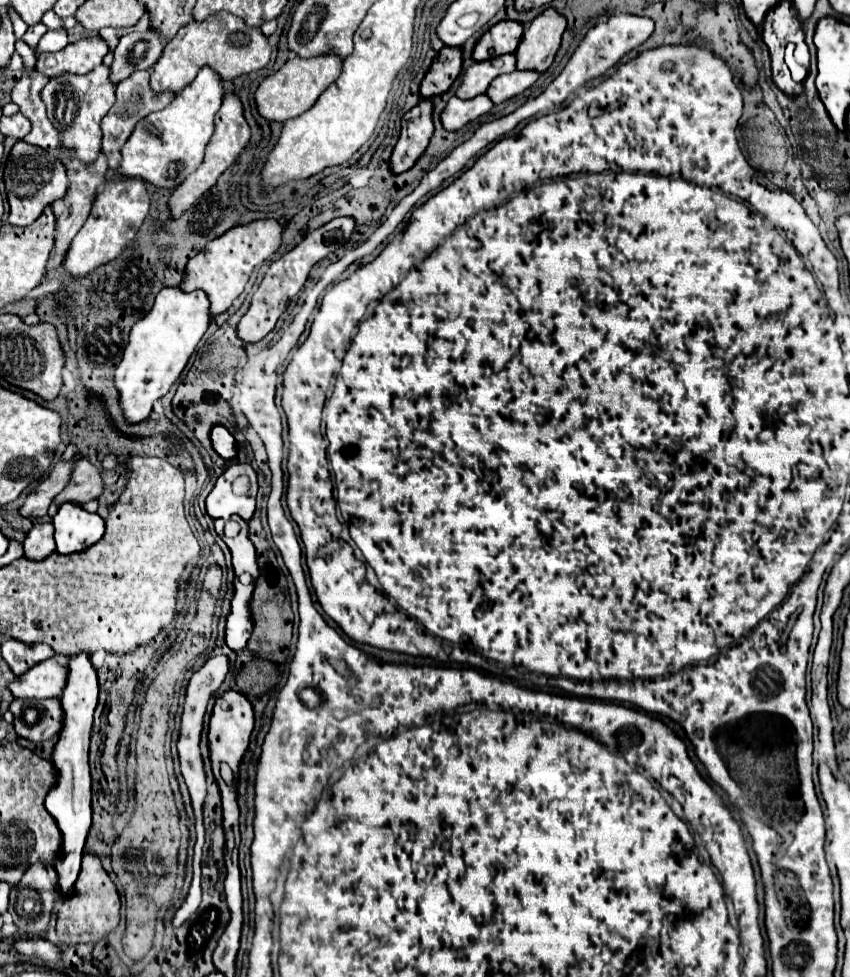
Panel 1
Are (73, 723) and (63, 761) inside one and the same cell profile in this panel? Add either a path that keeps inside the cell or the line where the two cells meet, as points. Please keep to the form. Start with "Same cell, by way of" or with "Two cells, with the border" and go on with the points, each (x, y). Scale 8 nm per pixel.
Same cell, by way of (69, 742)

